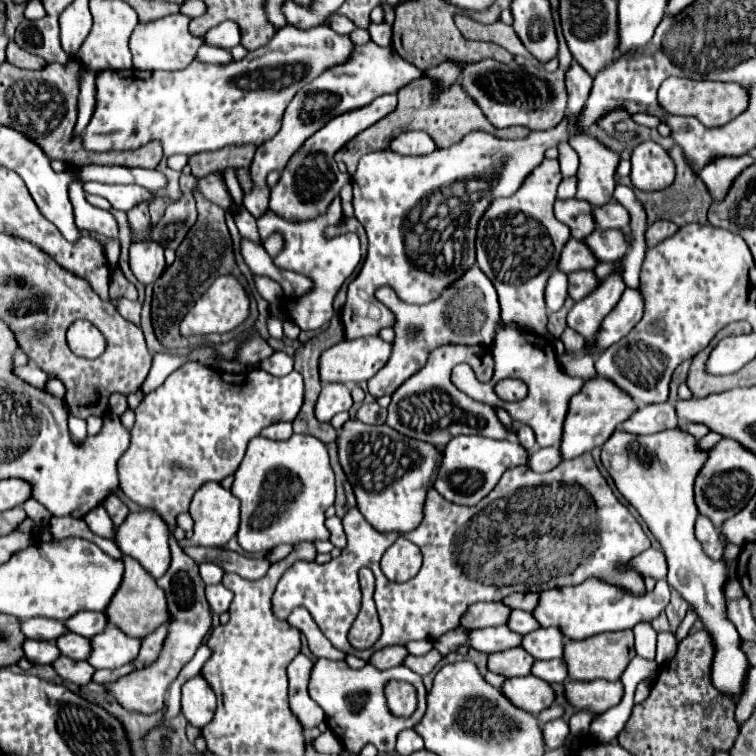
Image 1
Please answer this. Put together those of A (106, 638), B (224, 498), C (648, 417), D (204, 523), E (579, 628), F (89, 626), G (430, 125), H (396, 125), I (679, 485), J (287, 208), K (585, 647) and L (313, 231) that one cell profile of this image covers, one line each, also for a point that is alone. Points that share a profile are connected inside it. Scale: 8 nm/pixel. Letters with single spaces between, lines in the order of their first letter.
A
B D
C
E
F
G H
I
J
K
L

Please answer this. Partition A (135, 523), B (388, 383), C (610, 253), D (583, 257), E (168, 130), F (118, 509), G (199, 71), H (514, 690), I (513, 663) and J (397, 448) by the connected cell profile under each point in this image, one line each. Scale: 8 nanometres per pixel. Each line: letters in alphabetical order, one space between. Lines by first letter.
A
B
C
D
E G
F
H
I
J

